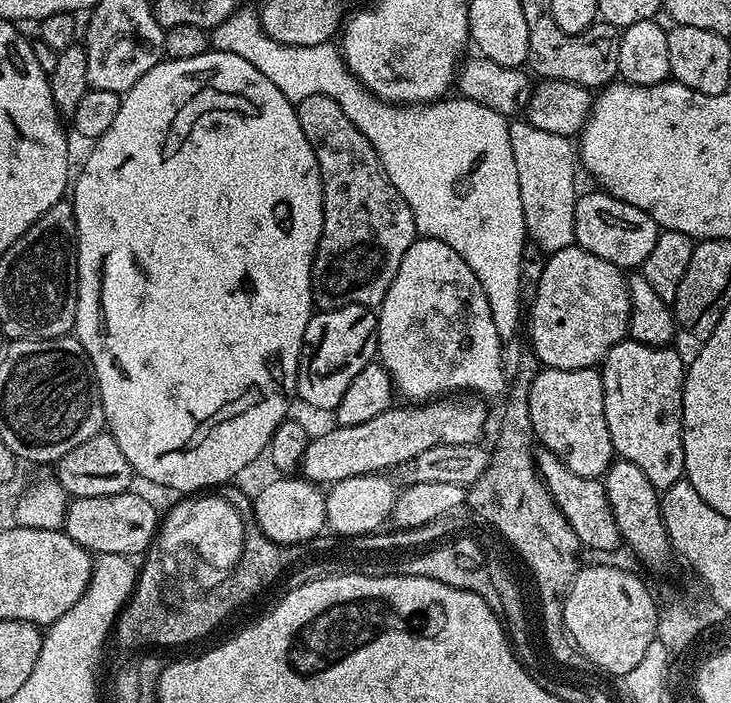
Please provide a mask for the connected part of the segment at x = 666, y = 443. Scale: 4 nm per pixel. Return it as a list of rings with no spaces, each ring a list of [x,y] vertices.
[[[625,338],[620,340],[612,347],[611,350],[607,354],[604,355],[604,359],[602,361],[602,367],[599,369],[600,377],[602,378],[602,386],[604,387],[604,409],[606,410],[606,426],[610,430],[610,438],[612,439],[612,450],[613,453],[619,459],[629,460],[630,462],[634,462],[634,466],[638,466],[638,470],[642,470],[642,474],[646,474],[646,478],[650,478],[650,482],[653,486],[658,490],[663,490],[669,488],[670,486],[674,486],[674,482],[678,482],[679,480],[685,479],[684,475],[684,373],[686,371],[686,360],[683,360],[682,357],[679,356],[678,353],[675,352],[675,347],[665,346],[662,348],[655,348],[654,346],[650,346],[649,344],[643,344],[642,342],[638,342],[637,340],[631,338]]]

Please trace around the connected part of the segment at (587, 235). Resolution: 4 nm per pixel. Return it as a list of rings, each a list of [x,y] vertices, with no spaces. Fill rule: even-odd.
[[[595,190],[577,195],[574,210],[575,243],[590,254],[598,254],[606,262],[622,270],[636,270],[643,265],[646,254],[654,250],[658,229],[654,218],[630,202],[614,198],[611,192]],[[632,268],[632,269],[628,269]]]

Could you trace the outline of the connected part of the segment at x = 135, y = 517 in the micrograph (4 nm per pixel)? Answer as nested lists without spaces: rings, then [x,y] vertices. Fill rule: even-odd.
[[[136,490],[98,498],[78,496],[67,501],[62,530],[78,546],[93,554],[105,552],[136,558],[147,553],[157,539],[156,508]]]

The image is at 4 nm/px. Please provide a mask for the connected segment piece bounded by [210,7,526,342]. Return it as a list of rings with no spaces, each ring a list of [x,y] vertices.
[[[241,7],[226,23],[211,29],[210,44],[217,52],[229,52],[230,54],[238,54],[238,58],[246,58],[246,62],[250,62],[250,66],[254,66],[254,70],[259,70],[261,74],[266,74],[266,78],[270,78],[270,82],[274,82],[274,86],[278,86],[278,90],[282,90],[282,94],[287,100],[295,102],[302,98],[310,98],[310,94],[326,94],[330,98],[334,98],[334,102],[338,102],[338,106],[342,106],[342,114],[346,114],[346,118],[350,118],[350,122],[354,122],[354,126],[358,126],[358,130],[362,130],[362,134],[366,134],[366,138],[374,146],[374,150],[380,156],[380,165],[384,168],[385,174],[390,178],[394,190],[398,190],[398,194],[402,194],[402,198],[406,198],[406,206],[410,206],[410,210],[414,214],[417,233],[421,237],[430,240],[446,242],[446,246],[450,246],[450,250],[454,250],[459,254],[462,262],[466,262],[466,266],[470,266],[470,270],[474,270],[474,274],[480,279],[480,285],[484,288],[486,302],[490,302],[490,314],[494,318],[494,330],[498,330],[501,341],[508,342],[508,339],[519,328],[521,331],[522,316],[520,320],[520,302],[522,303],[522,295],[519,292],[519,266],[522,265],[522,250],[526,241],[526,229],[517,167],[514,164],[514,155],[510,146],[509,121],[506,117],[494,110],[490,110],[490,106],[482,106],[478,102],[463,98],[455,98],[456,100],[452,100],[453,98],[441,98],[432,101],[431,104],[409,104],[407,106],[389,104],[380,100],[377,96],[373,96],[364,87],[364,83],[357,76],[352,75],[348,65],[344,63],[341,49],[337,45],[335,48],[335,43],[329,42],[327,44],[319,44],[318,46],[286,46],[282,42],[274,42],[264,33],[264,27],[260,24],[259,15],[253,9],[251,12],[250,9]]]

